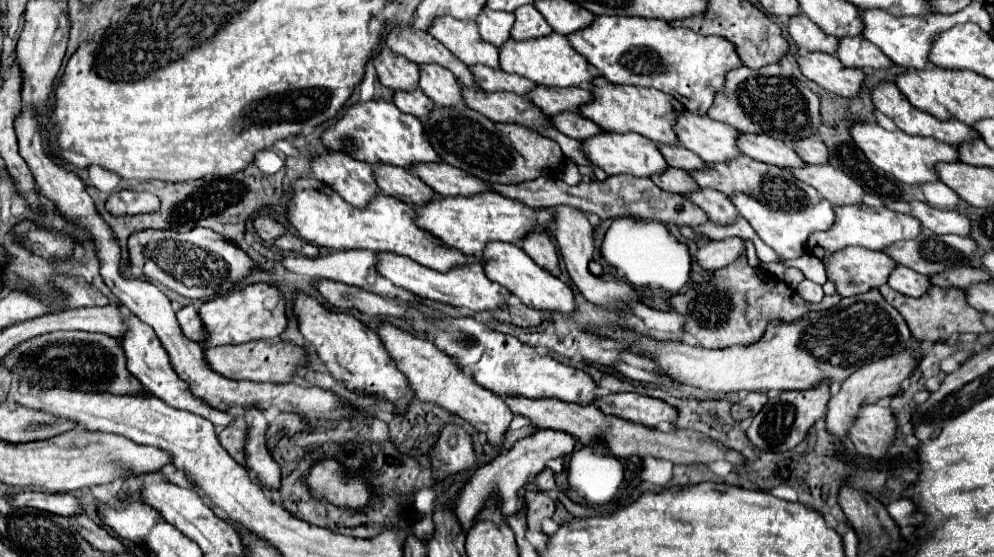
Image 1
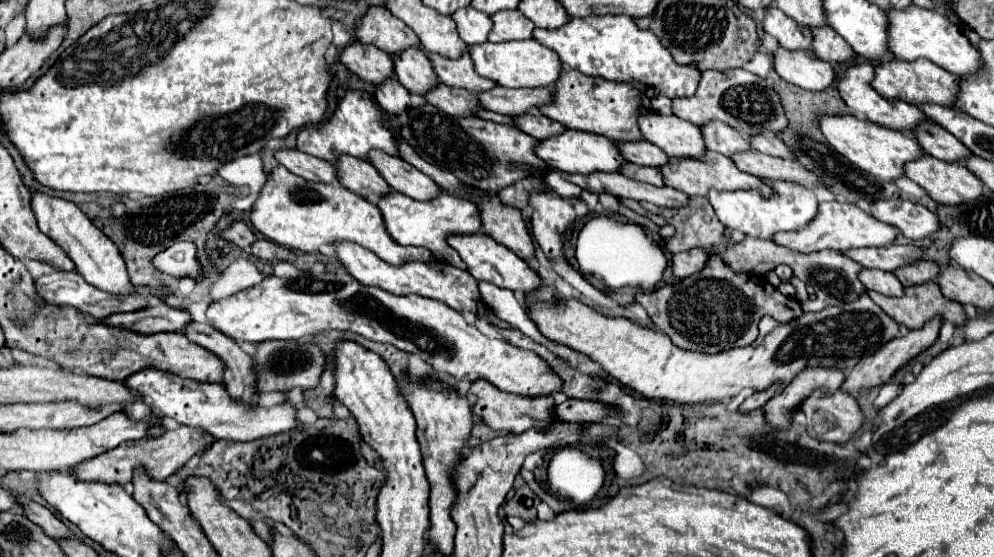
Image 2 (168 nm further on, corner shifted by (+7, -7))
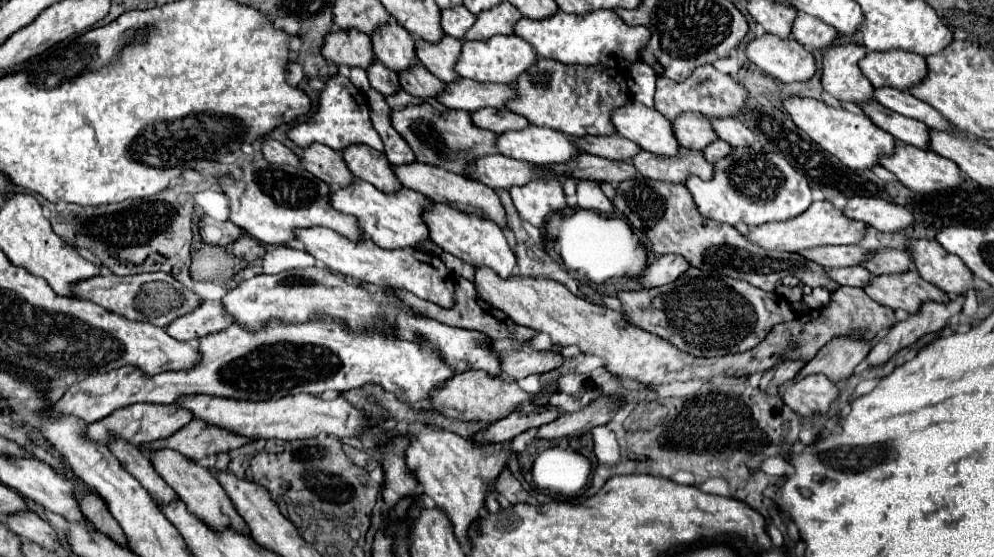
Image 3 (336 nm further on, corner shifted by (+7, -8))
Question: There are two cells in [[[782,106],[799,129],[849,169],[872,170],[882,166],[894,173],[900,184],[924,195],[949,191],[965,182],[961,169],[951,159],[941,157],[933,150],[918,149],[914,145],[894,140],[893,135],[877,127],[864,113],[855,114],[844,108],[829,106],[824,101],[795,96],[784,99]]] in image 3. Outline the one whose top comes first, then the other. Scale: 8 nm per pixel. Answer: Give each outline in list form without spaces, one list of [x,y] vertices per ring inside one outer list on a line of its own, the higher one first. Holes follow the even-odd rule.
[[[795,96],[784,99],[782,106],[799,129],[805,131],[824,151],[837,157],[841,164],[845,164],[849,169],[872,170],[880,166],[879,161],[883,156],[895,152],[897,141],[893,135],[877,127],[864,113],[855,114],[844,108],[829,106],[824,101]]]
[[[897,141],[895,143],[895,152],[891,155],[883,156],[879,164],[887,171],[894,173],[900,184],[908,187],[913,192],[924,195],[949,191],[949,189],[957,188],[965,182],[961,169],[951,159],[937,155],[933,150],[918,149],[908,143]]]

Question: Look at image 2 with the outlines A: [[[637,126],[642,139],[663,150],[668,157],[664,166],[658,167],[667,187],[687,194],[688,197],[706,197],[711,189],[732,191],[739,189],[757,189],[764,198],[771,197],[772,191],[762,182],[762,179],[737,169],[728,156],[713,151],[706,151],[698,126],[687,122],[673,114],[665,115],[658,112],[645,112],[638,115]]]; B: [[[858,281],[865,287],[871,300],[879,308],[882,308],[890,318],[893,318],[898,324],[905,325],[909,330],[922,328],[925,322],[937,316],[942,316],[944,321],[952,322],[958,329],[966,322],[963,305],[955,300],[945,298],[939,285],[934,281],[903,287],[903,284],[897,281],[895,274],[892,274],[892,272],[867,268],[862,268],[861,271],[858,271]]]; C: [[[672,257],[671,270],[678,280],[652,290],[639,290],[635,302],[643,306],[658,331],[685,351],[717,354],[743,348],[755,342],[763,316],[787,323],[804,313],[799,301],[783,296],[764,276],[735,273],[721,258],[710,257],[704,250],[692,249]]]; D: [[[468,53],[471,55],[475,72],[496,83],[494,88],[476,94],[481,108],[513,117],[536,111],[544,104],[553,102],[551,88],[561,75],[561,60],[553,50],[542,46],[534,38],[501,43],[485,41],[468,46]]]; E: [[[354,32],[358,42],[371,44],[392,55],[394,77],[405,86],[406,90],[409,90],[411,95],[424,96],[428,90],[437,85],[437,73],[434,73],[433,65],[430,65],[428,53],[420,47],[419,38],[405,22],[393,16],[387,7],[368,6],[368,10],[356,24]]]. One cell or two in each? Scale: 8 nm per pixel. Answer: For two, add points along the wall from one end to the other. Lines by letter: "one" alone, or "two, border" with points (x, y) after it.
A: two, border (705, 150), (700, 157), (668, 157)
B: two, border (904, 287), (903, 292), (898, 296), (885, 295), (874, 290), (868, 291)
C: two, border (709, 256), (699, 271), (678, 279)
D: two, border (496, 85), (510, 88), (539, 86), (550, 88)
E: two, border (419, 47), (410, 45), (391, 54)

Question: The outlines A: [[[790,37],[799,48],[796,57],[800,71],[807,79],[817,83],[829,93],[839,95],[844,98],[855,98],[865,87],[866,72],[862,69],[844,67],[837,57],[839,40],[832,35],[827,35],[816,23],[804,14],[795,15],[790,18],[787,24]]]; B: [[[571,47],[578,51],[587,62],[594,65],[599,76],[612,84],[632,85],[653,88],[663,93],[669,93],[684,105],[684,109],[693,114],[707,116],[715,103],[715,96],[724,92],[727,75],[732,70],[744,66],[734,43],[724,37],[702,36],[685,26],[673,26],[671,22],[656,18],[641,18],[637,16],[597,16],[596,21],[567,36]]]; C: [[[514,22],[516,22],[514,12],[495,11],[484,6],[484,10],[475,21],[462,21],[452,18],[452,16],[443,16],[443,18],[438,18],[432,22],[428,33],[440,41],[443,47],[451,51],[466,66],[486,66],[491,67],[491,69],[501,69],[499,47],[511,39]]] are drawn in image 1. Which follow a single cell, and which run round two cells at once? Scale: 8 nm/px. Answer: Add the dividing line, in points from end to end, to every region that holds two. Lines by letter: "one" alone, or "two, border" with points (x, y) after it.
A: two, border (799, 53), (801, 51), (819, 51), (836, 56)
B: one
C: two, border (475, 20), (479, 34), (498, 48)

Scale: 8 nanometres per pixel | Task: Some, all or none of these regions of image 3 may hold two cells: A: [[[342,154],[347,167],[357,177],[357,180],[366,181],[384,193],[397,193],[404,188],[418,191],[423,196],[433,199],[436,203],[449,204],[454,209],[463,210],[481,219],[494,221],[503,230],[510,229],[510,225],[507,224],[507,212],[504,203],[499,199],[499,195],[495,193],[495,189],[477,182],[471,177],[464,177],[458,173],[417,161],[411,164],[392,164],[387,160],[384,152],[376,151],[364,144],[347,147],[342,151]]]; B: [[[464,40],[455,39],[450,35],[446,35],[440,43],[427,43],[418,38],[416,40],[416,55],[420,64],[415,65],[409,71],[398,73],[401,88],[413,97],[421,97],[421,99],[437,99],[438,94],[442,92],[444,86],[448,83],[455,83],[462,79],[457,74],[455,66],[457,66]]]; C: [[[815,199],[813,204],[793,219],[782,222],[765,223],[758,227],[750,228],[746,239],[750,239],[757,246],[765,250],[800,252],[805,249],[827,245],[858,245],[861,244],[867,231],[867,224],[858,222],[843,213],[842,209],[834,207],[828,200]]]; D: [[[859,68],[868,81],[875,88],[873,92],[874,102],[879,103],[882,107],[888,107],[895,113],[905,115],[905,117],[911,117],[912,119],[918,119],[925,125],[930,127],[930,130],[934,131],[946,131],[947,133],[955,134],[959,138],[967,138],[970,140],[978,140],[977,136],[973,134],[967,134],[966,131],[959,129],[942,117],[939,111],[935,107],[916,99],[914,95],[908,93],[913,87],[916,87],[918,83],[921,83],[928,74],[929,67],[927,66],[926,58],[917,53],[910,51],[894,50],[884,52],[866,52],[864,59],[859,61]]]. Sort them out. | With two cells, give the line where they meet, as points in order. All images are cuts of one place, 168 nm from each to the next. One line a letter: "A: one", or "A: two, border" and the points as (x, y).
A: two, border (392, 164), (393, 173), (403, 188)
B: two, border (419, 64), (434, 74), (444, 85)
C: one
D: two, border (875, 88), (889, 86), (907, 92)

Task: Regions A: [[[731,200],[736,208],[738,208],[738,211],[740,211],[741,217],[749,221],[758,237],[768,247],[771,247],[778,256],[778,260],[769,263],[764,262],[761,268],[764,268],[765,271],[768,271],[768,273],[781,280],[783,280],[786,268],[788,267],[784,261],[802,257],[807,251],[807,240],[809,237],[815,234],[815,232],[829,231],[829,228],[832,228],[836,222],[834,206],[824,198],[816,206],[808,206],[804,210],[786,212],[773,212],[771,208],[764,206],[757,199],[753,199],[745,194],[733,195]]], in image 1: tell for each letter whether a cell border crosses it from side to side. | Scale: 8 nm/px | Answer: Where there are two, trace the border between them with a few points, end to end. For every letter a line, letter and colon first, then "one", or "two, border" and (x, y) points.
A: one

